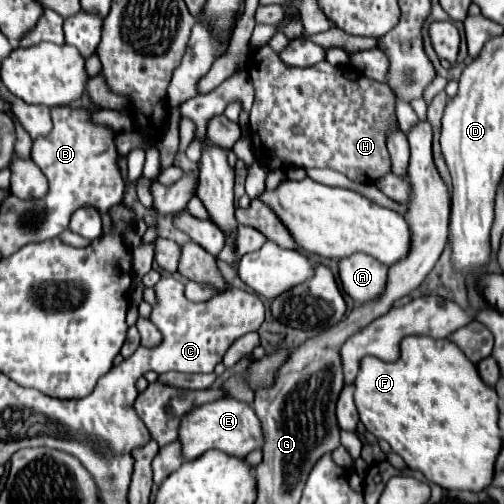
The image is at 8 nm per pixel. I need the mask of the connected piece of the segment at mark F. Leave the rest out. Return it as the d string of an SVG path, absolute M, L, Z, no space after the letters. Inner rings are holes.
M408 335L400 343L398 361L384 363L376 357L364 357L354 387L354 401L364 427L376 439L384 439L410 469L422 471L428 481L444 489L480 491L484 485L490 485L494 461L502 447L498 429L498 395L492 387L484 385L476 365L468 361L450 339Z

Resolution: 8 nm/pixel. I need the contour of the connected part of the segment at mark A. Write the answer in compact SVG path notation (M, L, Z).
M356 253L340 261L340 283L342 289L356 301L356 303L370 303L382 297L386 289L386 273L388 267L380 265L374 257Z

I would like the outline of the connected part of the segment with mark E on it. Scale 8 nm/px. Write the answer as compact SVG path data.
M224 397L200 407L194 407L180 419L178 427L178 441L182 445L182 457L186 461L192 461L200 457L208 449L218 449L222 453L234 455L234 457L246 457L252 449L262 447L262 429L260 421L254 413L254 409L248 403L236 401L232 397Z

